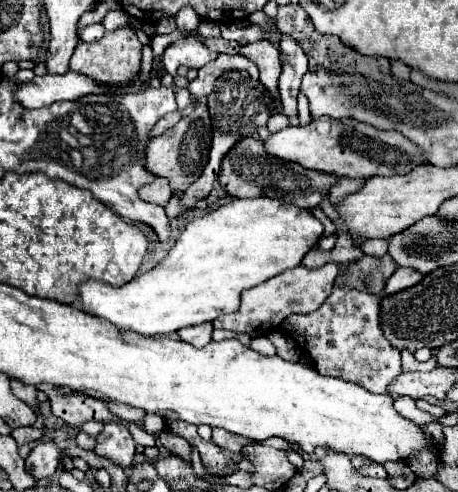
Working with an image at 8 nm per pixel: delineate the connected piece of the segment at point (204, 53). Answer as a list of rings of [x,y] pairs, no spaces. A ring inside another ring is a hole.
[[[185,36],[175,40],[173,44],[169,44],[163,52],[163,68],[175,76],[179,66],[189,66],[189,68],[201,68],[207,62],[217,58],[217,53],[211,52],[203,40],[199,40],[197,36]]]

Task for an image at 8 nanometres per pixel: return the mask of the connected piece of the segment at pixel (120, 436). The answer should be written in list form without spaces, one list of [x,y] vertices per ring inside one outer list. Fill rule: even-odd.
[[[109,422],[97,436],[95,452],[119,464],[121,468],[129,468],[135,456],[135,442],[131,438],[129,428],[121,422]]]

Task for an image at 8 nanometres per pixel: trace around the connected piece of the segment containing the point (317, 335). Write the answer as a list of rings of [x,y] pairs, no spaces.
[[[335,286],[319,310],[311,314],[291,314],[283,320],[281,328],[309,354],[317,372],[355,382],[373,394],[385,394],[389,382],[401,374],[401,356],[381,332],[379,300],[379,296]]]

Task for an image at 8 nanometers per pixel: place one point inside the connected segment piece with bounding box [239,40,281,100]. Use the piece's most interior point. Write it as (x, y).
(263, 54)

